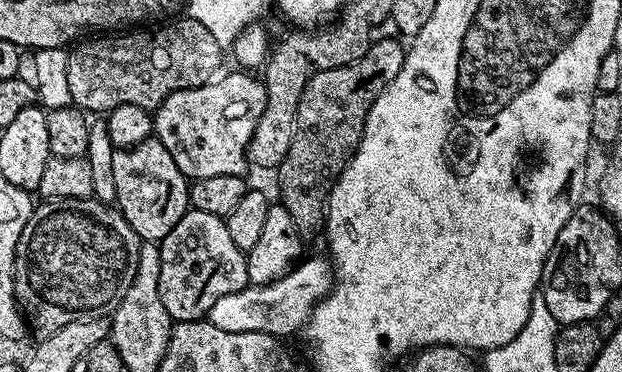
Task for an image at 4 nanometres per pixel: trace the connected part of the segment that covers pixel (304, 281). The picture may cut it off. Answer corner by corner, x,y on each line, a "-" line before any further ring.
309,256
300,259
299,263
295,265
295,269
289,274
285,274
277,282
269,282
268,284
248,283
247,287
237,290
237,294
225,294
225,298
213,302
213,306
207,312
205,319
213,326
217,326
217,330
264,332
276,338
291,336
295,331
296,335
306,325
312,310
327,297
327,293
333,287
333,265
330,259
323,257
322,260
319,256

